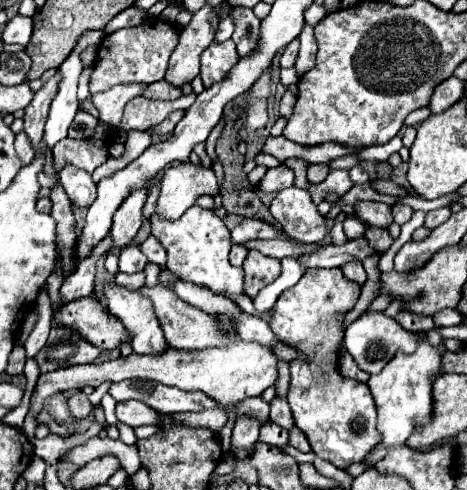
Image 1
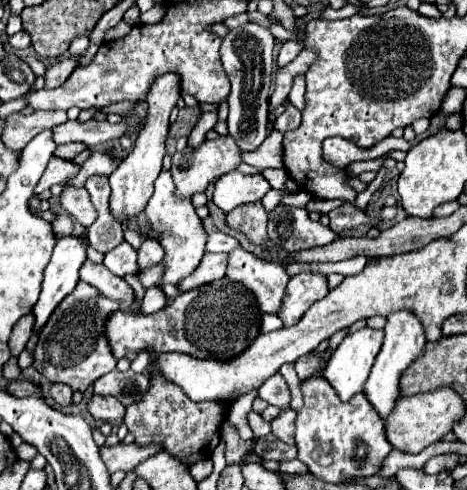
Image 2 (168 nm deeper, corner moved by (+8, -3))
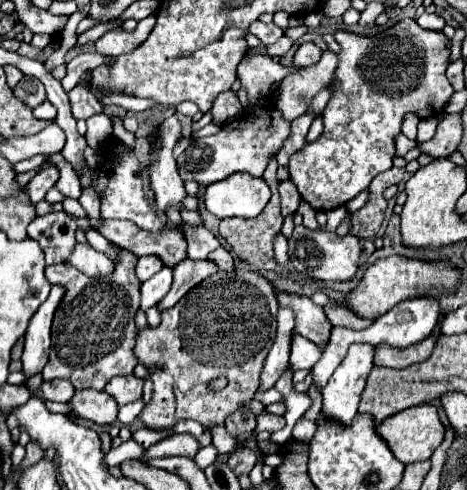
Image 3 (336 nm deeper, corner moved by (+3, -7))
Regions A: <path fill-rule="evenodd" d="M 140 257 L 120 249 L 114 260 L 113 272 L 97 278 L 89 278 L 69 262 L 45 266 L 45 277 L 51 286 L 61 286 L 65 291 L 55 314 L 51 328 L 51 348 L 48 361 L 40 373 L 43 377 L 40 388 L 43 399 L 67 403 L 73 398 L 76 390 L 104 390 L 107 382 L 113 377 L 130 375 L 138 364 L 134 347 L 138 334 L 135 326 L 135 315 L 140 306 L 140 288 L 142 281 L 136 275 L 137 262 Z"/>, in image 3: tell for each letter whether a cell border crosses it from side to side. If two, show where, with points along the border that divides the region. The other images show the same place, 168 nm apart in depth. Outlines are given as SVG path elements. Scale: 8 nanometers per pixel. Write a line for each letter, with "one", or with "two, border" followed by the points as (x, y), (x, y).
A: two, border (44, 380), (51, 380), (57, 377), (65, 378), (76, 389)

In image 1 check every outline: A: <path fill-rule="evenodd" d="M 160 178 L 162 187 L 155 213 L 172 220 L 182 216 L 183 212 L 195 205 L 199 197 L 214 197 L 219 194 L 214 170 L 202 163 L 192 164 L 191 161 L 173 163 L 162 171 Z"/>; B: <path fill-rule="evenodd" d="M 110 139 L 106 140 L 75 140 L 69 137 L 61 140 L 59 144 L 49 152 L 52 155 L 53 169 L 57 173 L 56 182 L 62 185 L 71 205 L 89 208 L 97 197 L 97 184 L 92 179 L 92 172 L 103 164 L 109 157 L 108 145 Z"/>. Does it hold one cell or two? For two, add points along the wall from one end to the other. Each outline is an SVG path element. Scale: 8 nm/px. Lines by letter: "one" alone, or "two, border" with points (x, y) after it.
A: one
B: two, border (58, 174), (67, 164), (71, 164), (87, 171), (91, 175)

